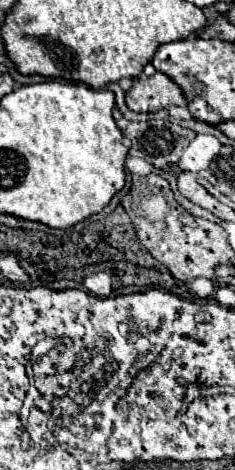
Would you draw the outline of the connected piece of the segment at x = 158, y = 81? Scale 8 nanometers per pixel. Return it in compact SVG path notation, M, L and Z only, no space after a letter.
M155 73L153 77L135 77L131 89L125 91L125 103L135 113L153 113L169 105L187 105L187 99L165 73Z

